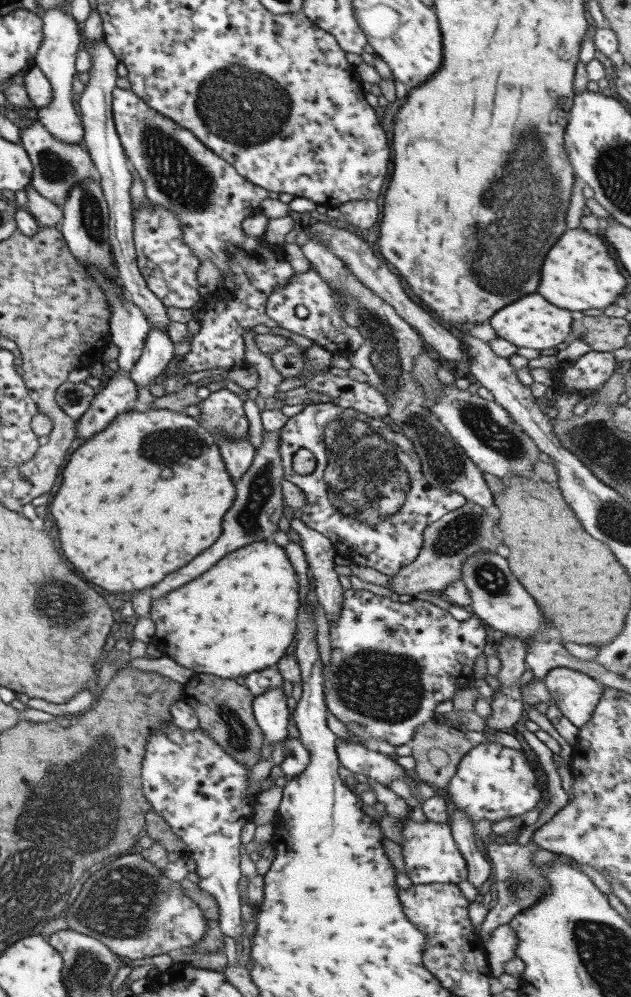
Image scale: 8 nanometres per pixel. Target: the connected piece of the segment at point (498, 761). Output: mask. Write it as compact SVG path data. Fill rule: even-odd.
M486 742L476 744L468 751L468 754L462 757L458 769L448 787L443 791L452 807L458 806L464 814L468 814L470 822L474 825L480 820L504 820L504 818L512 818L512 816L520 816L528 811L536 809L536 804L542 799L541 785L538 782L539 776L532 769L532 765L524 756L524 752L503 746L497 742Z

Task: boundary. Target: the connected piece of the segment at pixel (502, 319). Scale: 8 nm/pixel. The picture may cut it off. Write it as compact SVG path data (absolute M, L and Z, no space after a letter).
M528 294L520 298L518 302L498 310L492 320L492 328L498 332L500 338L512 342L520 348L534 348L534 350L546 350L554 348L558 344L571 339L570 324L572 324L572 312L564 308L556 308L550 302L546 302L540 294Z

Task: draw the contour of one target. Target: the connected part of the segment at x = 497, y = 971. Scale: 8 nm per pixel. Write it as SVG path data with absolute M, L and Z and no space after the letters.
M502 924L492 930L492 935L483 940L490 972L499 977L504 974L504 964L516 957L518 939L509 924Z

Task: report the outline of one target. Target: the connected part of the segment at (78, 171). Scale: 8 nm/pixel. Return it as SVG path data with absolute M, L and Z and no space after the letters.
M35 121L20 131L20 138L21 145L28 152L32 162L33 174L30 186L56 206L62 208L74 186L78 187L89 179L99 178L88 149L82 148L79 143L66 143L52 137L52 133L40 121Z

